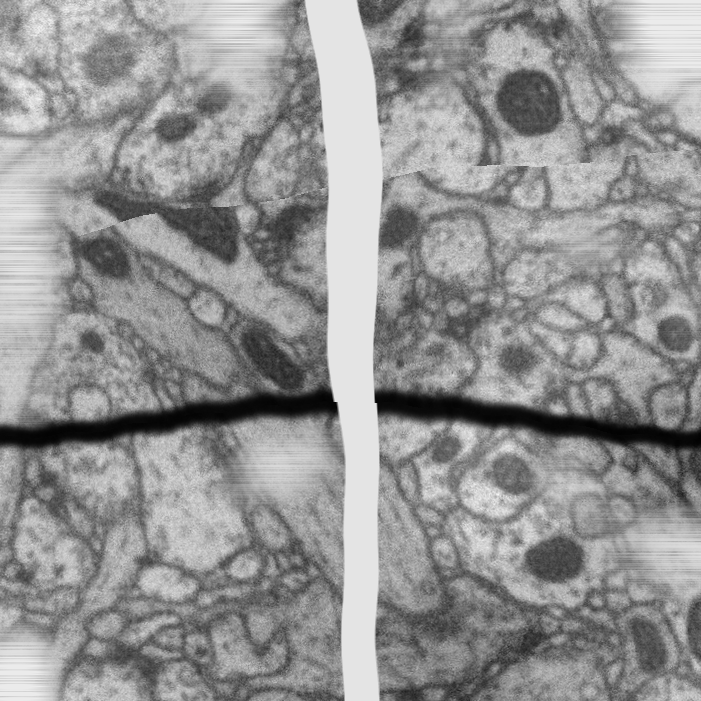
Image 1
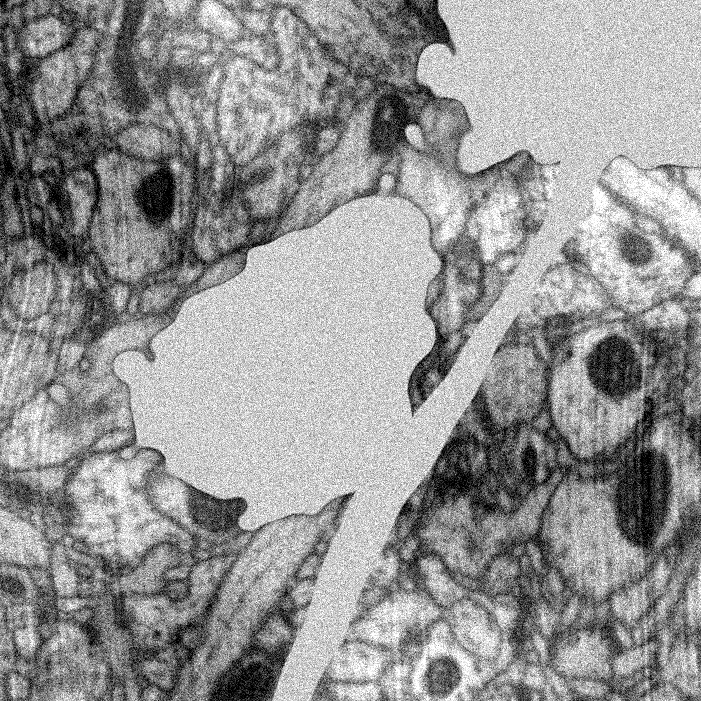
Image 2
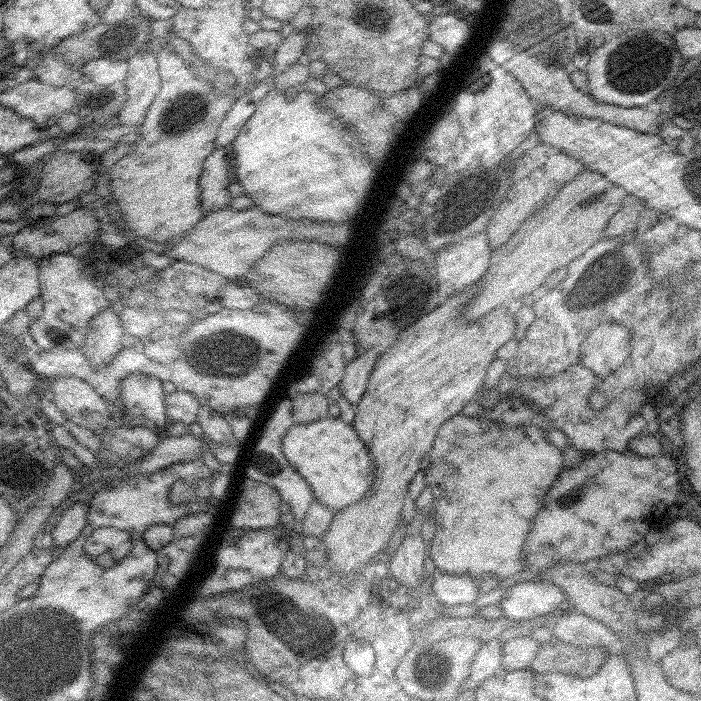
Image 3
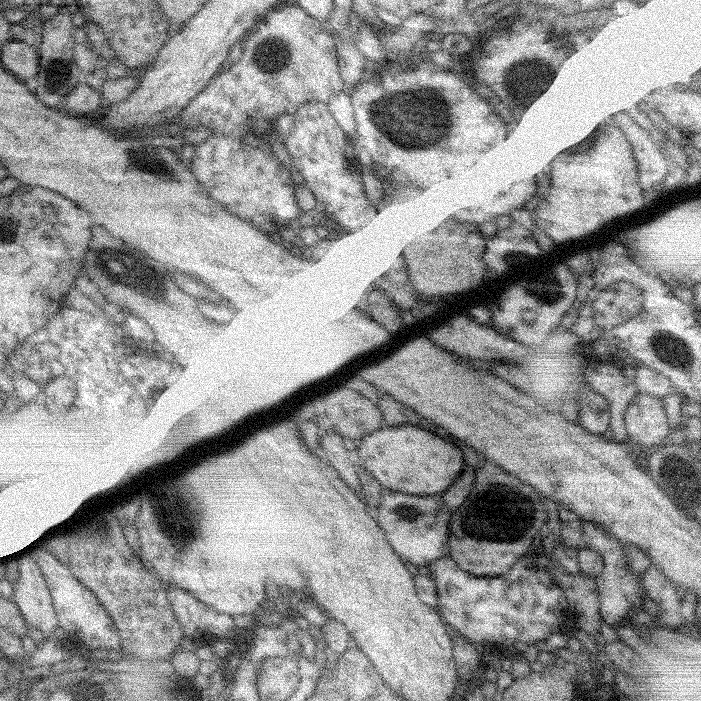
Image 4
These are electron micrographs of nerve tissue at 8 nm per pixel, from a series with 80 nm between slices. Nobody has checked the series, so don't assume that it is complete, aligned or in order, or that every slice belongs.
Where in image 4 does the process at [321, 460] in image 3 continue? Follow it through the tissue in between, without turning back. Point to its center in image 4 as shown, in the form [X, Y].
[412, 460]

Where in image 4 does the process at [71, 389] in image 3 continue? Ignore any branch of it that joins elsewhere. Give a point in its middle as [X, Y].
[646, 423]

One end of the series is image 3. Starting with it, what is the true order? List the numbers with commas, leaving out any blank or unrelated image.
3, 1, 2, 4

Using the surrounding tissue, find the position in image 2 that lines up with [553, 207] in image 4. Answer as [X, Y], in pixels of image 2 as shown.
[576, 493]

